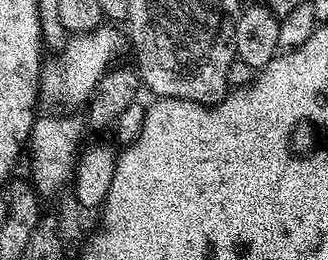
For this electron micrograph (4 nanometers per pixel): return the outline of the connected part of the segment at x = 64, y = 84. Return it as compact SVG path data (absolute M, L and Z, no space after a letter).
M102 24L87 34L73 36L56 55L54 62L46 61L39 79L39 94L49 102L58 102L61 106L81 106L94 97L102 78L114 65L113 57L121 46L121 38L112 30L114 27Z

